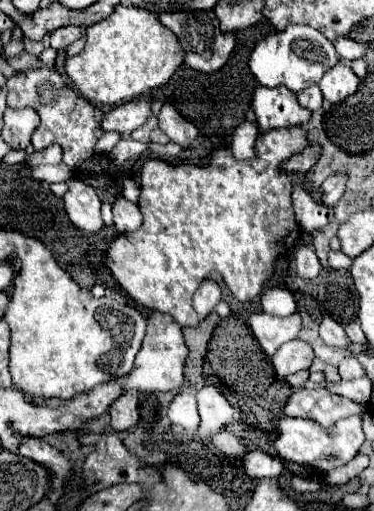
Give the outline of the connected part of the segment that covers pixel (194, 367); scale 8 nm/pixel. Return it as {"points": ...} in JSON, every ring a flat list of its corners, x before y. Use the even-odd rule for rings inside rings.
{"points":[[212,312,204,320,200,320,198,326,184,328,184,340,186,340,186,346,190,350,188,360,186,360,186,366,190,368,188,378,194,382,200,382,200,386,202,386,202,356,206,356,208,342,210,342,214,328,218,326,220,320,222,318,216,312]]}

